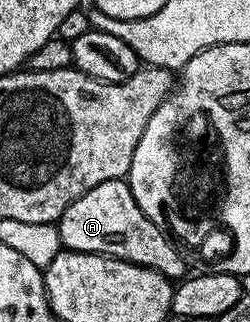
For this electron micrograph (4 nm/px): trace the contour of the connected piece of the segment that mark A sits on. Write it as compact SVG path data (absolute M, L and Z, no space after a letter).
M124 178L106 180L98 184L98 188L90 188L90 192L78 196L78 200L71 202L66 212L62 212L58 229L60 245L64 250L121 258L165 274L169 280L185 277L185 255L177 249L173 239L160 227L155 226L146 216L146 212L142 212L142 208L138 208L138 200L134 200L134 192L130 192Z

